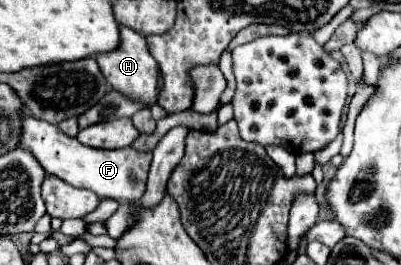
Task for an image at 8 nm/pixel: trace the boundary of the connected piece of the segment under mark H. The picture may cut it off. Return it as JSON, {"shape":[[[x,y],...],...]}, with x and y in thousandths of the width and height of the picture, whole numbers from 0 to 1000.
{"shape":[[[299,94],[299,170],[279,200],[244,200],[239,230],[249,245],[254,283],[264,291],[264,306],[289,343],[299,343],[299,351],[309,351],[309,358],[319,358],[329,374],[359,381],[364,396],[389,381],[389,358],[394,358],[394,336],[399,336],[394,328],[394,291],[399,291],[394,238],[374,208],[374,192],[364,177],[364,147],[349,125]]]}

